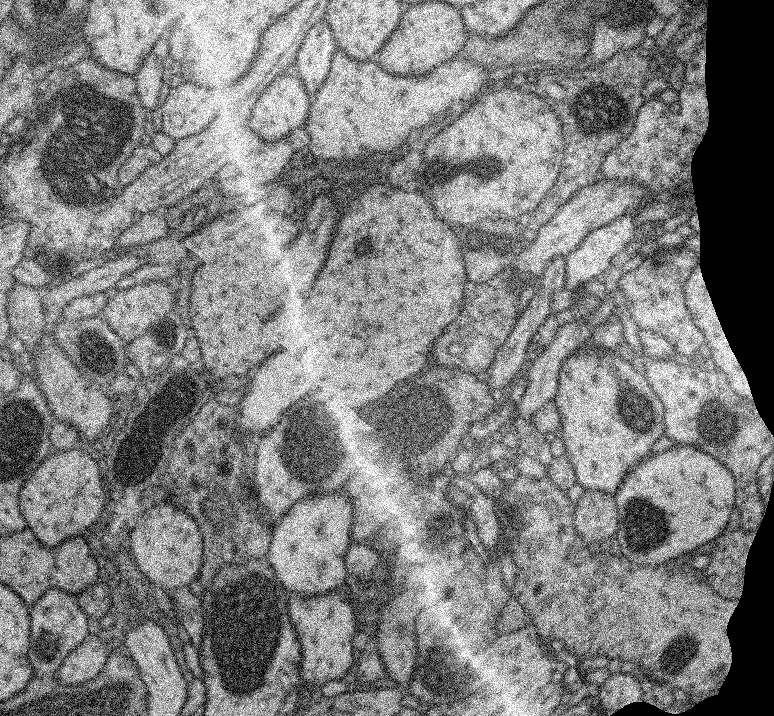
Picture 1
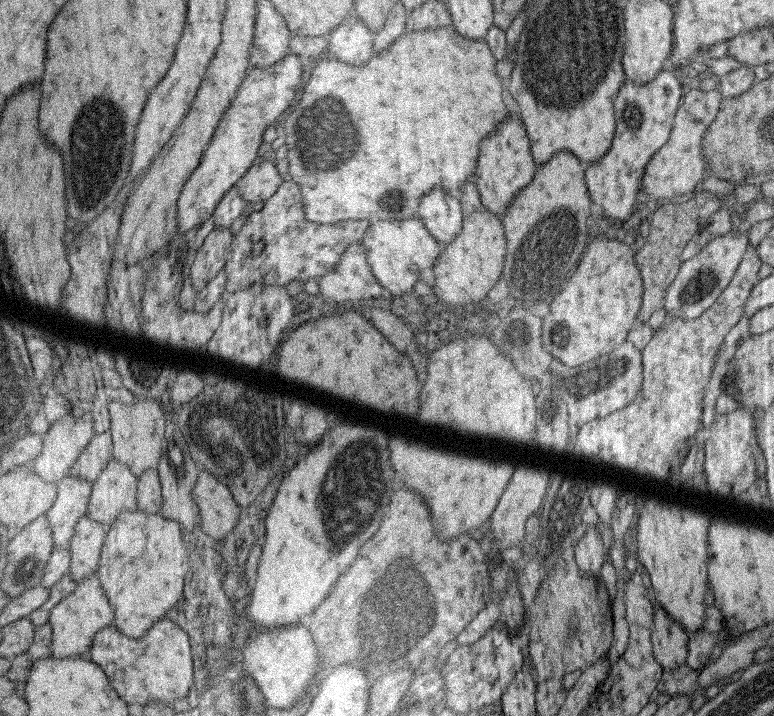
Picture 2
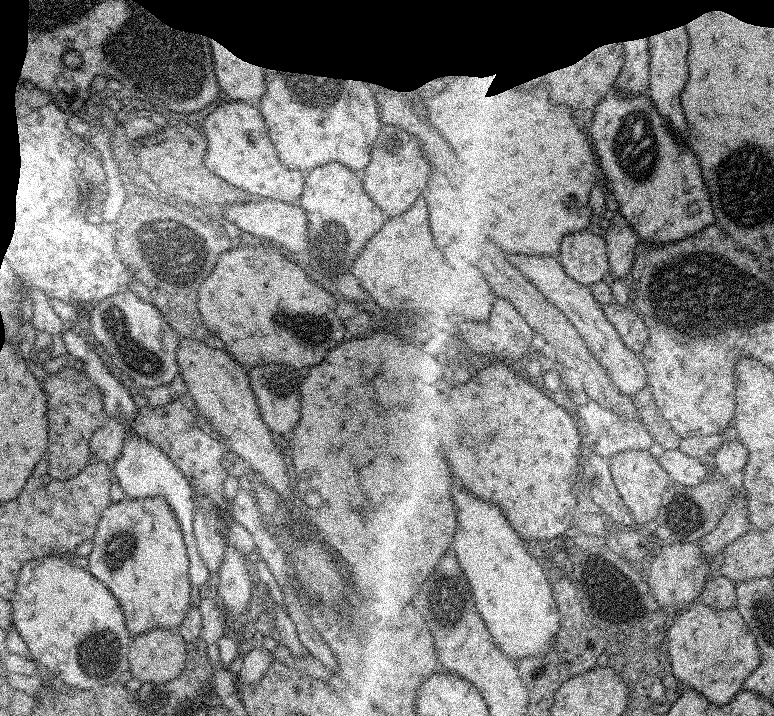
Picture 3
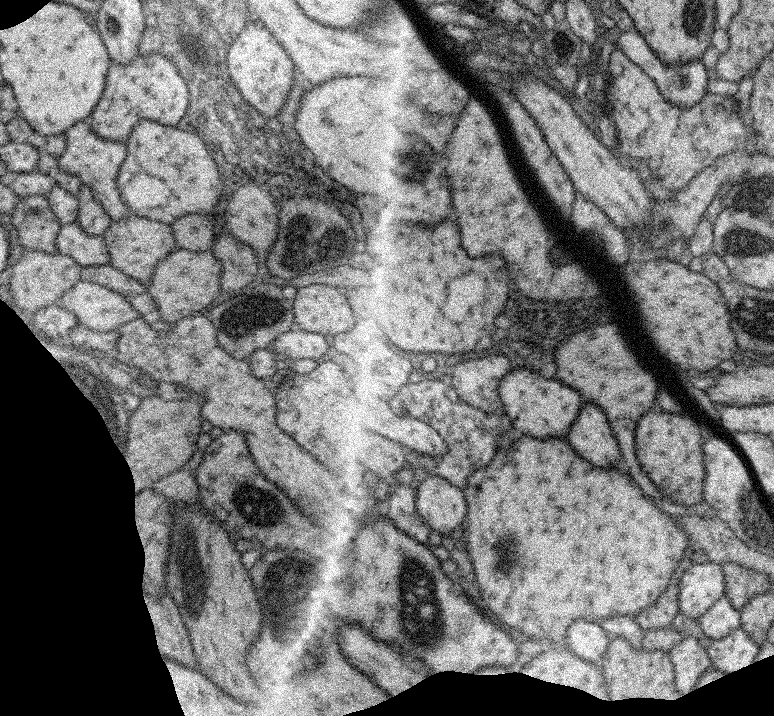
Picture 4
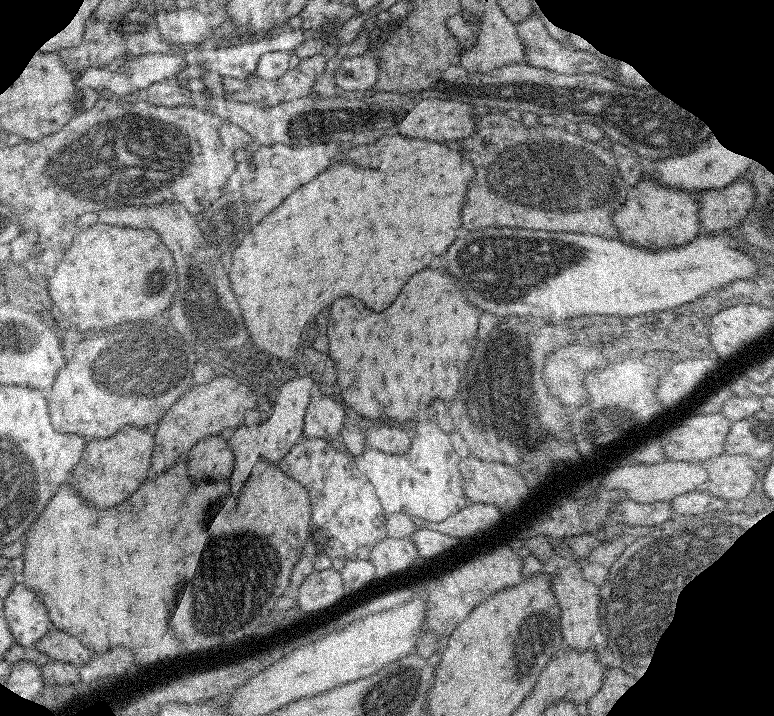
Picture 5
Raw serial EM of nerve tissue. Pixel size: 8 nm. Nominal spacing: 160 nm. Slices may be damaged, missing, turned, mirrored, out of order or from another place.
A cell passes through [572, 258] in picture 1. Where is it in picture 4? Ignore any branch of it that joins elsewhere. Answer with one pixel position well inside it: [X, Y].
[772, 259]

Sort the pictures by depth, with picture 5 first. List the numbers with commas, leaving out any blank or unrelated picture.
5, 2, 4, 3, 1

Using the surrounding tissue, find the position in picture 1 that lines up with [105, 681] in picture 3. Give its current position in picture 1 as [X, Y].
[633, 562]

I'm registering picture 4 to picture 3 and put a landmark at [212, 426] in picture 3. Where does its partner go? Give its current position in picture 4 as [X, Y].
[651, 189]

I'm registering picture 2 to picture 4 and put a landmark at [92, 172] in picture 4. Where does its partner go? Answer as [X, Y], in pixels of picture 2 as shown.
[73, 590]

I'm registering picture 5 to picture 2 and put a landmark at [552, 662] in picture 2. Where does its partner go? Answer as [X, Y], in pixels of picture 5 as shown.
[440, 57]

